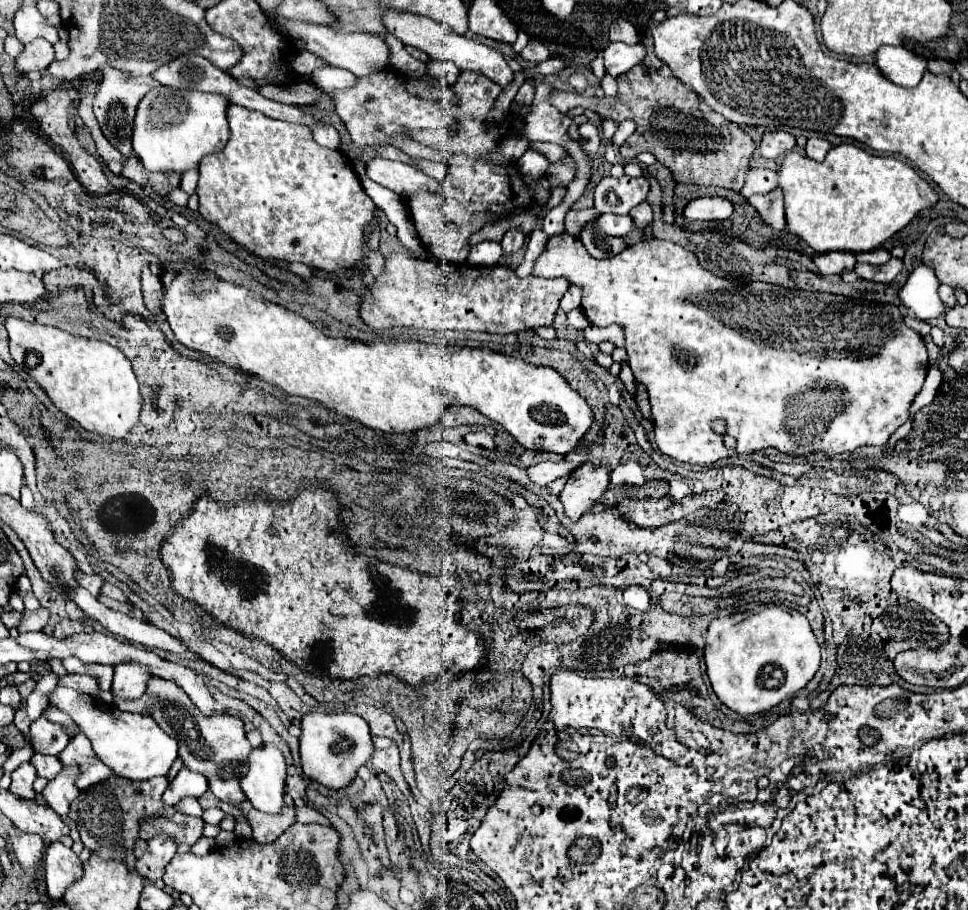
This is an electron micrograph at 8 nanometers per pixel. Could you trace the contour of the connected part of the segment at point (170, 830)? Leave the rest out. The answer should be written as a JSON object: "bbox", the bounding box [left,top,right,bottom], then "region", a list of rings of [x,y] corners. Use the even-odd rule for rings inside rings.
{"bbox":[140,812,202,844],"region":[[[176,812],[172,818],[148,818],[148,822],[140,826],[140,838],[150,840],[156,834],[168,834],[178,844],[194,844],[202,836],[202,826],[202,818]]]}

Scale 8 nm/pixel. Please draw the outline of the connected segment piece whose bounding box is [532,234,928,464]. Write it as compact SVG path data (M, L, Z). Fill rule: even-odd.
M558 234L552 236L552 240L546 244L546 250L538 258L532 270L534 276L542 278L566 278L570 284L582 286L582 310L588 316L590 324L594 326L610 326L610 324L622 324L626 332L626 350L628 350L628 364L634 372L634 378L642 382L648 388L650 406L652 406L652 418L656 424L656 442L662 454L684 462L684 464L714 464L720 458L728 456L740 456L764 448L776 448L786 454L804 456L812 452L826 452L826 454L842 454L842 452L854 452L860 446L886 446L890 436L896 432L898 426L902 426L908 420L910 406L914 398L918 396L926 370L928 370L928 354L924 340L912 328L908 328L902 322L900 312L890 304L878 304L868 302L860 298L846 298L838 294L824 294L824 292L808 292L808 290L790 290L780 288L776 284L764 284L764 282L732 282L714 276L712 272L704 270L698 264L698 258L686 250L684 246L678 246L674 242L666 240L644 240L634 246L628 246L622 254L610 258L610 260L596 260L586 250L580 238L574 238L570 234ZM714 420L724 420L726 431L717 434L712 430ZM724 435L736 438L736 448L726 450Z

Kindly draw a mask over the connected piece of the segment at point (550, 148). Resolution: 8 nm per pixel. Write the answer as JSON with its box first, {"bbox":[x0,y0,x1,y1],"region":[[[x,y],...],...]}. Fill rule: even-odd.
{"bbox":[530,142,566,162],"region":[[[530,142],[530,146],[532,148],[536,148],[536,150],[540,150],[550,162],[560,162],[560,158],[564,158],[564,154],[566,154],[566,150],[562,148],[562,146],[558,146],[558,144],[548,144],[548,142]]]}

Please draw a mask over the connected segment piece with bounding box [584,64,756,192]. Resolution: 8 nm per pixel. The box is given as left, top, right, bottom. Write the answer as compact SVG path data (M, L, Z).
M640 64L632 68L626 74L620 74L616 78L618 82L618 94L606 96L606 98L586 98L584 108L598 112L602 118L616 118L616 120L634 120L636 132L626 140L626 144L620 146L622 158L630 160L636 158L638 152L650 152L656 156L656 160L670 168L676 182L688 182L688 184L702 184L702 186L722 186L740 192L746 180L746 174L750 172L750 158L756 152L754 140L738 126L716 114L712 108L708 108L702 98L688 86L684 86L674 76L664 76L660 70L648 68L646 64Z

